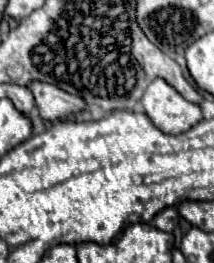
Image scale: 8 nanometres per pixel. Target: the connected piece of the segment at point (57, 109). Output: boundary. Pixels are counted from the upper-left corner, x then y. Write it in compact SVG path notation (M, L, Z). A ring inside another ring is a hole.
M32 80L28 84L28 88L30 88L30 92L36 100L36 108L44 120L52 120L52 122L62 120L62 118L86 108L86 102L82 98L72 96L52 84Z

